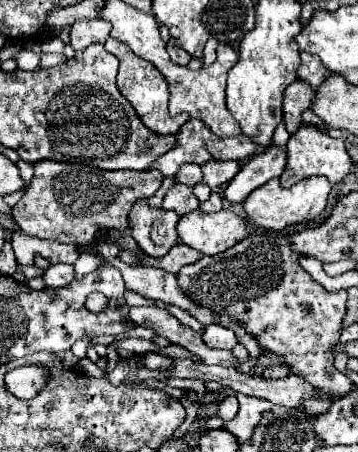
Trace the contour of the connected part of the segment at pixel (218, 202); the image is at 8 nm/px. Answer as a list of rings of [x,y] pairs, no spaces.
[[[215,191],[209,195],[207,201],[199,203],[199,207],[197,207],[199,213],[217,213],[217,211],[221,211],[221,209],[223,209],[223,199],[221,199],[221,195],[215,193]]]

